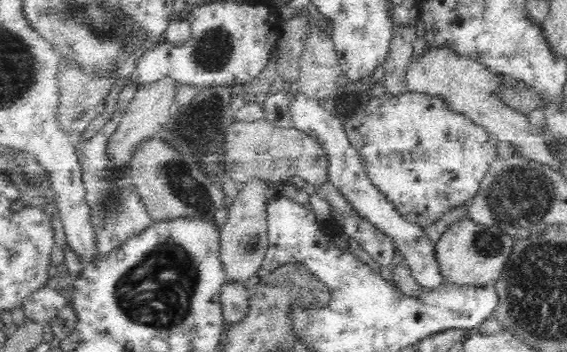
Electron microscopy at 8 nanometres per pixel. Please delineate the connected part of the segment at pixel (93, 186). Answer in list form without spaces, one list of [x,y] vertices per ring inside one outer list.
[[[124,81],[116,104],[111,108],[113,114],[108,123],[98,130],[98,133],[87,140],[79,140],[76,144],[86,189],[86,202],[90,206],[90,224],[95,234],[96,259],[109,256],[110,253],[122,248],[130,237],[138,236],[138,233],[145,231],[153,223],[153,218],[131,177],[129,166],[114,164],[108,152],[110,137],[118,129],[139,86],[136,82]]]

